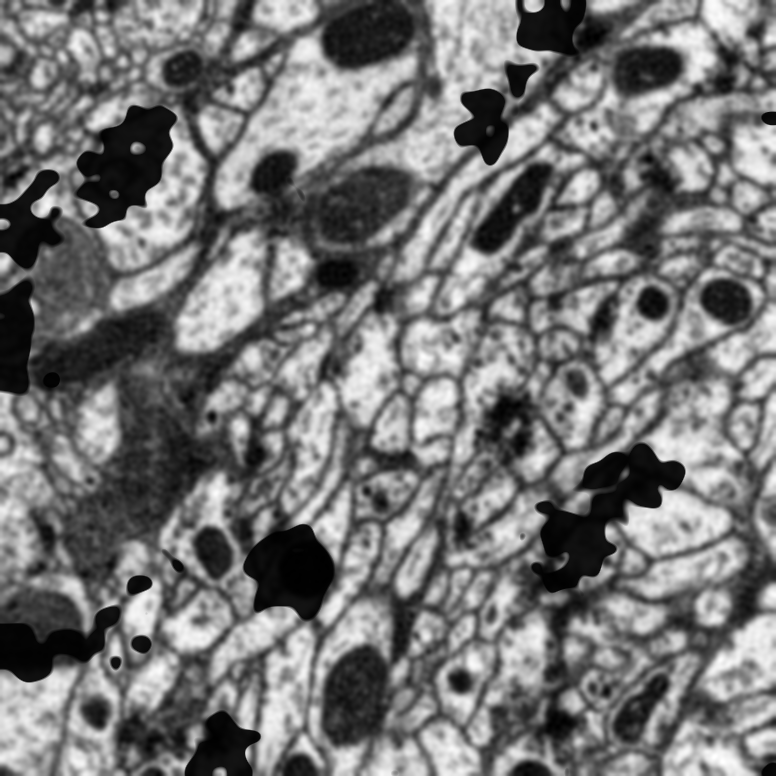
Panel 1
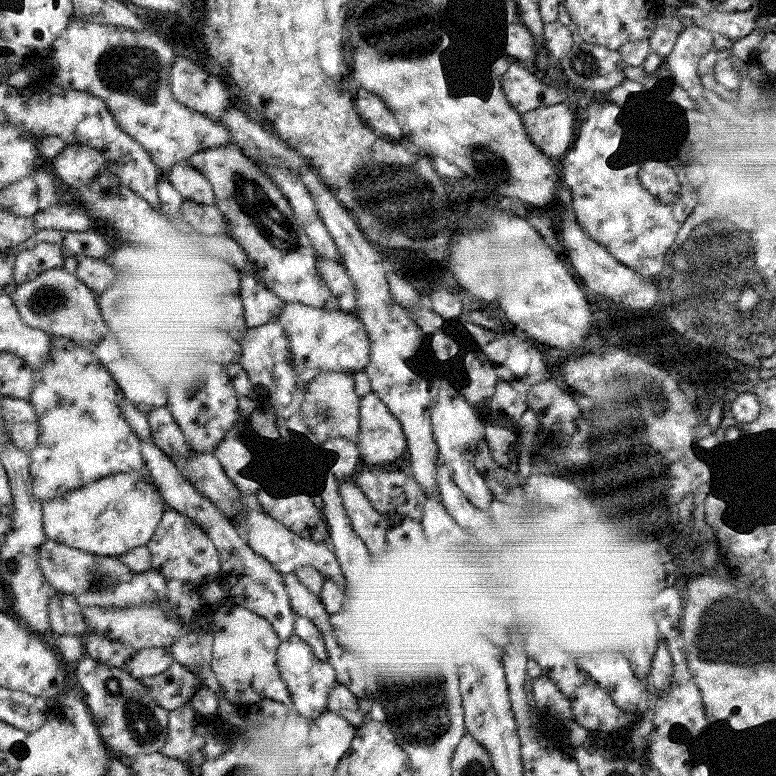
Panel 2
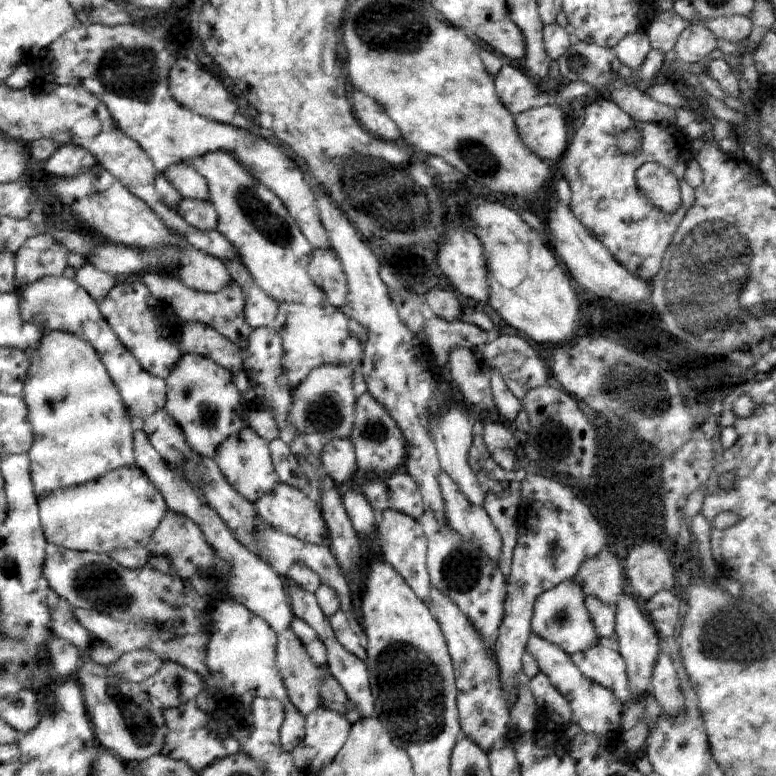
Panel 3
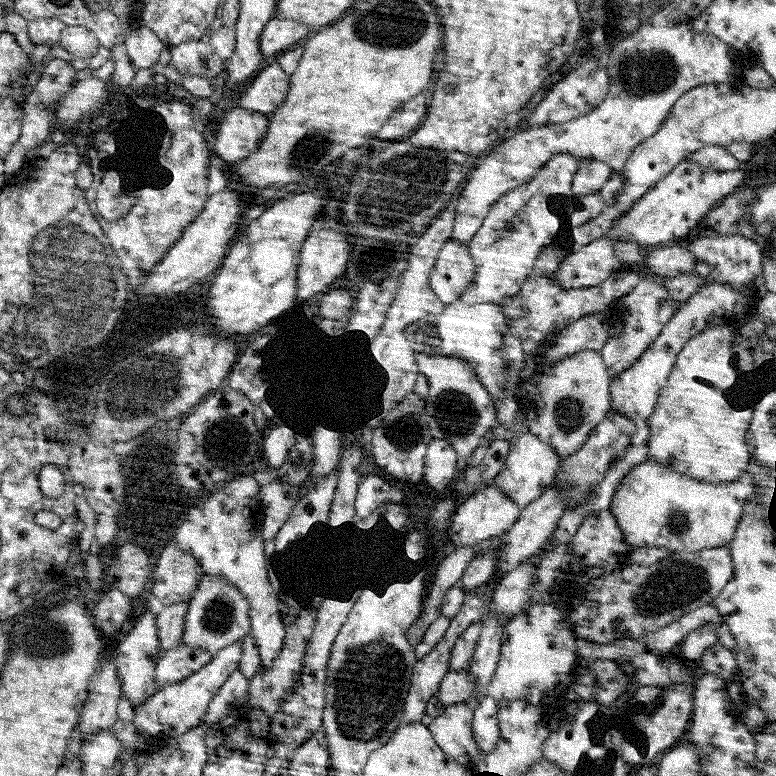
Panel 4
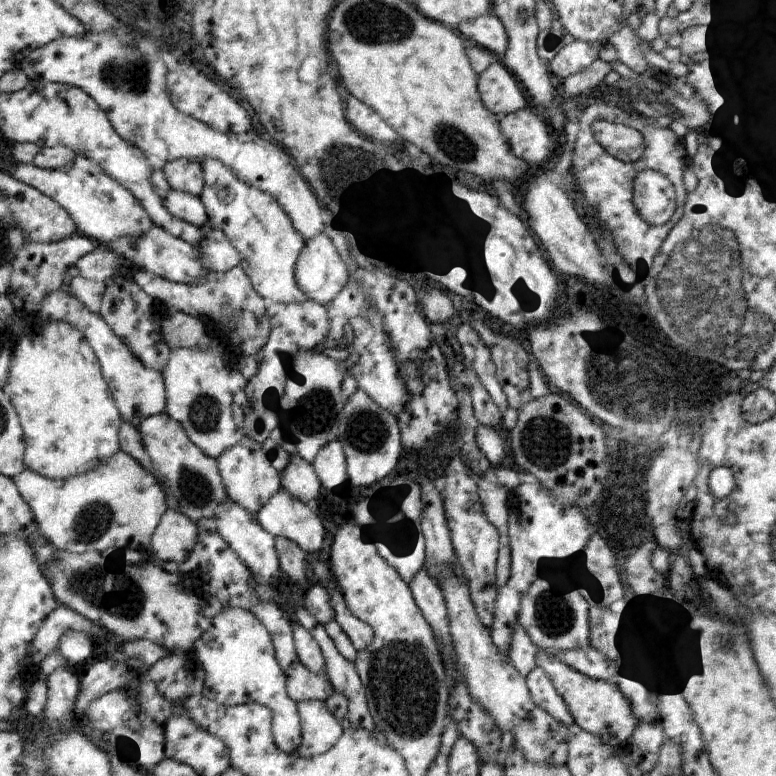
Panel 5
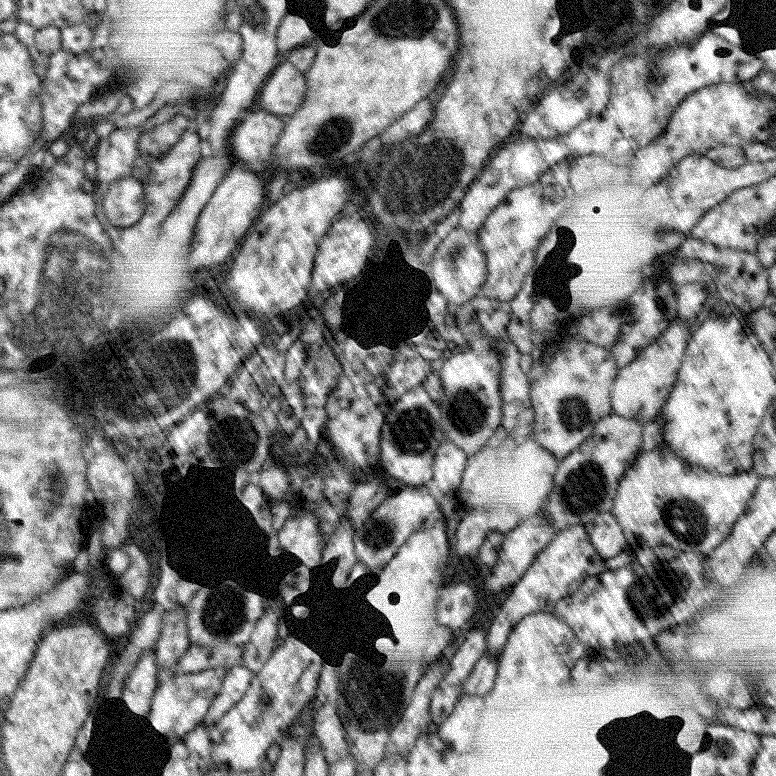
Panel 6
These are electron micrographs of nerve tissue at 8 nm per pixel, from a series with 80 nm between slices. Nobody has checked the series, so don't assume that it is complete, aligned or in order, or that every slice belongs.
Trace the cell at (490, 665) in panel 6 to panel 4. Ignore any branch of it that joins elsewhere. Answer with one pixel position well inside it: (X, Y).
(457, 687)

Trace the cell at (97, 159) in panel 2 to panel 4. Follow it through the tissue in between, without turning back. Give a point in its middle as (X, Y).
(716, 158)

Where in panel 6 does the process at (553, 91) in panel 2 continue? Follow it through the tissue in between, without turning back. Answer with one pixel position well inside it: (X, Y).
(283, 92)

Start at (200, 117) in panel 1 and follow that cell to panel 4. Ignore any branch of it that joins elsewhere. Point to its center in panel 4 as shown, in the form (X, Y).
(241, 131)

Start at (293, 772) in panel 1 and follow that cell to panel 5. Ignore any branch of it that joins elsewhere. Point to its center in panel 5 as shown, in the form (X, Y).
(464, 762)

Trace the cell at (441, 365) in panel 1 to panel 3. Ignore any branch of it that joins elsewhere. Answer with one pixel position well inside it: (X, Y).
(316, 335)

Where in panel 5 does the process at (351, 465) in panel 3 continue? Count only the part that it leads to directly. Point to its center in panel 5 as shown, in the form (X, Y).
(331, 463)

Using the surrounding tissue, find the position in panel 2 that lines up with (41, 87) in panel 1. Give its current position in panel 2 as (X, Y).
(734, 87)

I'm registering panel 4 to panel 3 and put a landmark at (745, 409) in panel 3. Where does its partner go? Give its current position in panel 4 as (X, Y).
(30, 409)

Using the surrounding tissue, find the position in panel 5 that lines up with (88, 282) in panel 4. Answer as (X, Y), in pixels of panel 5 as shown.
(687, 282)

